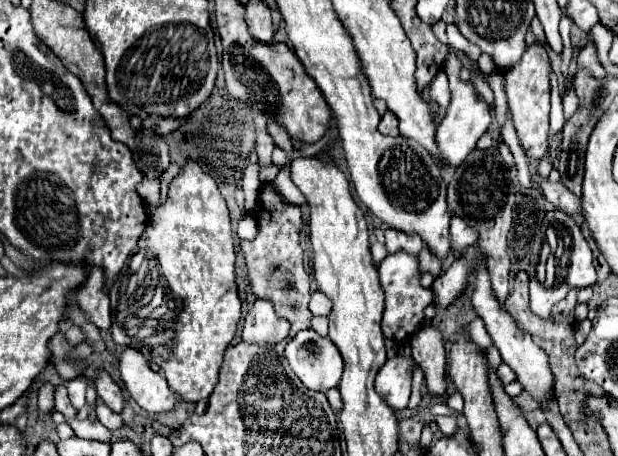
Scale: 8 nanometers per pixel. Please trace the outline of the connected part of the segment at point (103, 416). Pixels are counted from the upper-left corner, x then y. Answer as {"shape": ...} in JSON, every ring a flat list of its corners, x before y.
{"shape":[[99,403,99,407,97,407,97,417,99,417,99,421,101,421,107,429,111,429,111,431,115,431,115,429,119,429,119,427,123,425,121,415,111,413,111,409,107,409,107,405,103,405,103,403]]}

